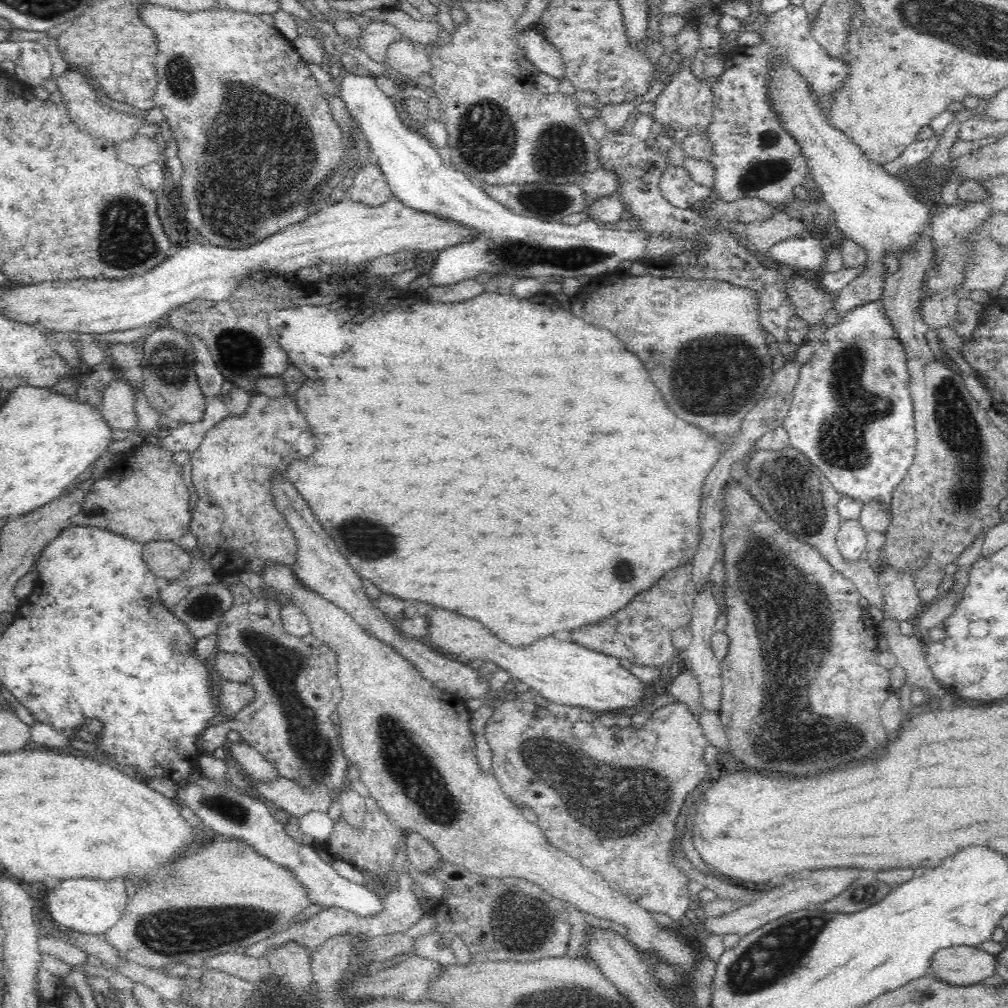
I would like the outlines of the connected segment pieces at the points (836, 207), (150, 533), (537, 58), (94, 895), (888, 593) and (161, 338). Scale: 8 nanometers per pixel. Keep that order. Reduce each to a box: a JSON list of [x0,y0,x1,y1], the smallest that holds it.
[[768,56,933,315],[69,442,193,546],[518,29,565,80],[48,877,129,934],[878,565,922,621],[140,326,207,425]]

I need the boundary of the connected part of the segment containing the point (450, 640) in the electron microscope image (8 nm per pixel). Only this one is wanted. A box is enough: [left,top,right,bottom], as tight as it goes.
[421,604,644,713]

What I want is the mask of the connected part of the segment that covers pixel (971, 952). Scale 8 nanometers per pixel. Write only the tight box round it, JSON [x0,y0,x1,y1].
[925,946,999,987]

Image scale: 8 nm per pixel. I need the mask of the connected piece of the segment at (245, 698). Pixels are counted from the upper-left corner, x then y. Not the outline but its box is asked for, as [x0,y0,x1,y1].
[217,679,254,718]

